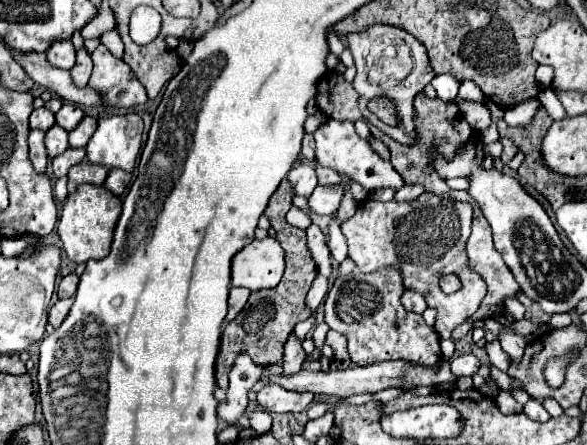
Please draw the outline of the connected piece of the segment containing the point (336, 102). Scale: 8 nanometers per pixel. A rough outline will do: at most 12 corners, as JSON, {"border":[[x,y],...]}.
{"border":[[337,71],[317,83],[317,107],[331,119],[357,121],[357,93]]}

